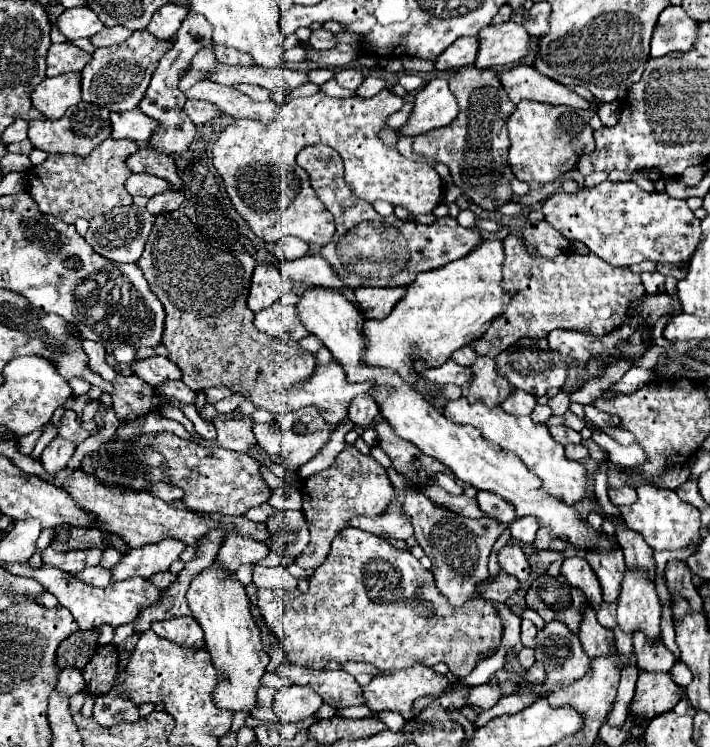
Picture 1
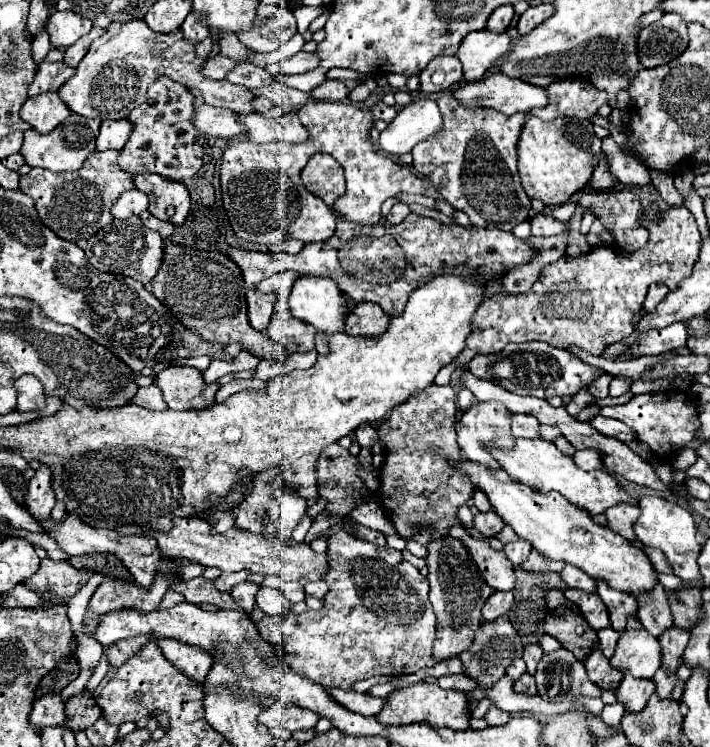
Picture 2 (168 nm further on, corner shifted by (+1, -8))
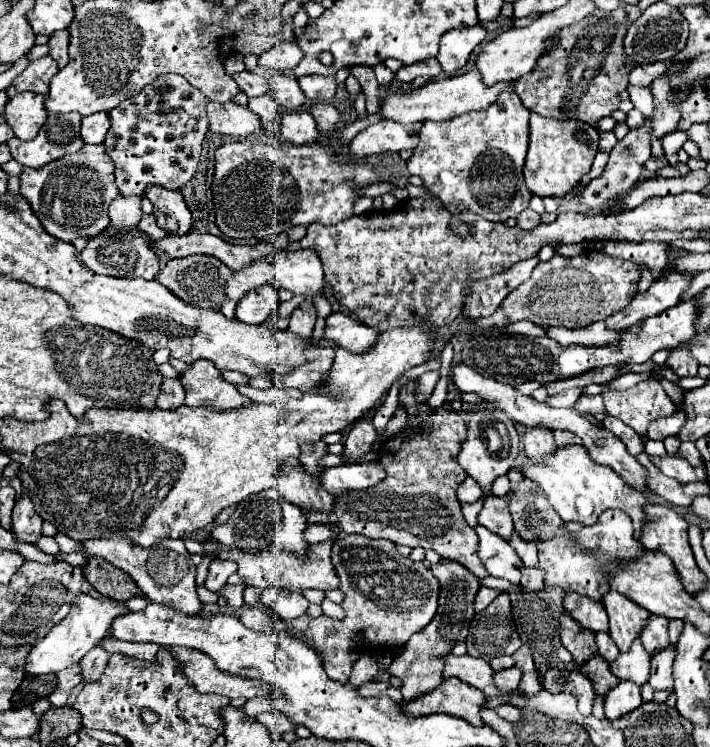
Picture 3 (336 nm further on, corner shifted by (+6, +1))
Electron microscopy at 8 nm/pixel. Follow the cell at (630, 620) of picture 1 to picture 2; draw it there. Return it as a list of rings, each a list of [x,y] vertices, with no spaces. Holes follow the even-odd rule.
[[[637,616],[629,618],[617,642],[611,666],[627,670],[637,678],[653,678],[653,674],[661,668],[659,640],[643,630],[643,624],[637,620]]]

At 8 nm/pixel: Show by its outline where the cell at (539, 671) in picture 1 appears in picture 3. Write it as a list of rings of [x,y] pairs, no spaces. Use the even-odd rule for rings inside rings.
[[[510,667],[510,669],[504,669],[504,671],[496,671],[494,673],[494,683],[498,685],[498,689],[502,689],[504,693],[506,691],[514,691],[520,683],[520,671],[516,667]]]

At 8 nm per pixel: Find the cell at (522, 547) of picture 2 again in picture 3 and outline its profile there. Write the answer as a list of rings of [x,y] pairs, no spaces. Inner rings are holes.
[[[478,525],[476,535],[480,537],[480,547],[478,547],[478,557],[484,563],[486,571],[494,577],[508,579],[512,583],[520,583],[522,579],[522,561],[512,549],[508,541],[502,537],[490,533],[486,527]]]

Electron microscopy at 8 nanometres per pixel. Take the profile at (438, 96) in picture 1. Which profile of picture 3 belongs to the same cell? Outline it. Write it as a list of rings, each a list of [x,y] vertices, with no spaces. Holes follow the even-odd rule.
[[[378,121],[360,131],[350,141],[350,161],[362,161],[370,155],[380,155],[388,151],[394,153],[402,149],[414,149],[414,145],[418,145],[420,127],[422,123],[400,125],[396,121]]]

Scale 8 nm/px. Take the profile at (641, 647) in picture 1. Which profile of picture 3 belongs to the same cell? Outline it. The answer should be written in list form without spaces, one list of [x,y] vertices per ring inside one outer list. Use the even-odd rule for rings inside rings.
[[[620,681],[606,697],[604,697],[604,713],[610,721],[634,711],[638,705],[642,705],[640,687],[632,681]]]

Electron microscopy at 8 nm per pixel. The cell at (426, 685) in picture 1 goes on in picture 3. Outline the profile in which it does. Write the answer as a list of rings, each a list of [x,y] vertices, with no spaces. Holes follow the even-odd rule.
[[[448,679],[442,681],[442,685],[432,693],[426,693],[410,703],[404,703],[402,709],[412,717],[446,713],[446,715],[460,717],[472,725],[484,725],[480,717],[484,703],[486,697],[482,697],[480,689],[474,689],[472,685],[466,685],[458,679]]]

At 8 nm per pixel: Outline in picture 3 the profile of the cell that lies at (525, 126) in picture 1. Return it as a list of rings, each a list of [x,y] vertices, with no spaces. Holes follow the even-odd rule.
[[[540,115],[530,117],[530,147],[524,165],[528,189],[540,197],[564,197],[592,167],[598,153],[598,131],[582,121],[556,121]]]

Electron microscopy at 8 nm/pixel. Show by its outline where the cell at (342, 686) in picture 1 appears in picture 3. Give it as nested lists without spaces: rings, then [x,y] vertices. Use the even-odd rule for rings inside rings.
[[[364,683],[358,691],[360,691],[360,695],[364,695],[364,697],[388,695],[388,697],[394,699],[396,703],[402,701],[402,693],[400,693],[400,689],[394,689],[390,683]]]

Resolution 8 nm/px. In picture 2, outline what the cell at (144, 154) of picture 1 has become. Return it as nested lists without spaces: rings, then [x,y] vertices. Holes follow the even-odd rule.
[[[157,174],[133,176],[135,188],[149,196],[149,212],[159,220],[183,224],[189,212],[189,190],[181,182],[163,180]]]

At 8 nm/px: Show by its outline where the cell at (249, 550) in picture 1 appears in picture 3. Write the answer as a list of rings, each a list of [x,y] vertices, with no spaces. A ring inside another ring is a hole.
[[[216,559],[210,563],[208,567],[208,577],[204,581],[204,587],[208,591],[220,591],[228,579],[228,575],[236,573],[236,563],[234,561],[222,561],[222,559]]]

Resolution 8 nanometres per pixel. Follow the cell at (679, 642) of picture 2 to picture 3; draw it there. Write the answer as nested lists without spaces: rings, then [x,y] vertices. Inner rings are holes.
[[[668,647],[652,657],[652,673],[650,673],[650,685],[654,691],[664,691],[674,687],[672,679],[672,663],[674,663],[674,647]]]

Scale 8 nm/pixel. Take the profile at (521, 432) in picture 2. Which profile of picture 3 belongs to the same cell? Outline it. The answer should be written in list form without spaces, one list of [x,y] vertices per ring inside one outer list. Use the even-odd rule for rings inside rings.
[[[534,427],[534,429],[526,429],[524,433],[524,451],[530,459],[542,463],[546,461],[546,457],[550,457],[550,453],[556,447],[554,443],[554,437],[552,437],[552,431],[546,429],[546,427]]]

